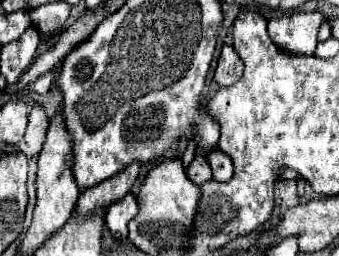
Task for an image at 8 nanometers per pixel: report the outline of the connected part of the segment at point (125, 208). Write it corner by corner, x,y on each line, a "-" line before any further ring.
127,194
121,202
113,204
105,214
105,224
111,230
115,238
127,238
127,224
131,218
135,218
139,212
139,202
135,194

